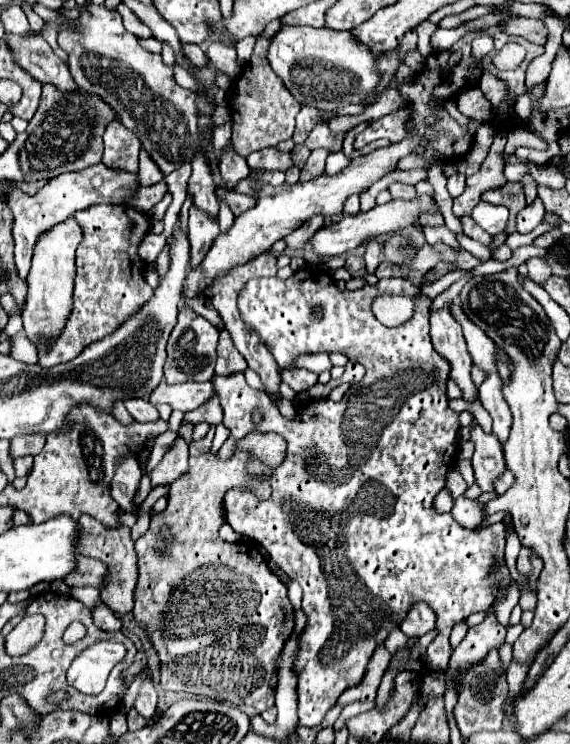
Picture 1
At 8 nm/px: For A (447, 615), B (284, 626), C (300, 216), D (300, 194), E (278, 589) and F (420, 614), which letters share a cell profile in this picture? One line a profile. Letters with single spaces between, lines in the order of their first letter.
A
B E
C D
F

